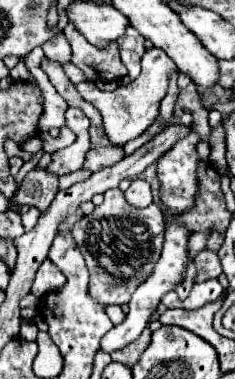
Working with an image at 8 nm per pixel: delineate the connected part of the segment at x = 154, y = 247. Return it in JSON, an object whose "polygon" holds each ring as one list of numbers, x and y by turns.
{"polygon":[[111,188,105,192,105,202,101,206,95,206,89,216,83,216,73,224,71,234,79,250,85,252,93,300,101,304,125,304,135,288,149,278,157,264,165,242,165,218,155,204,147,208,133,208,127,204,119,188]]}

